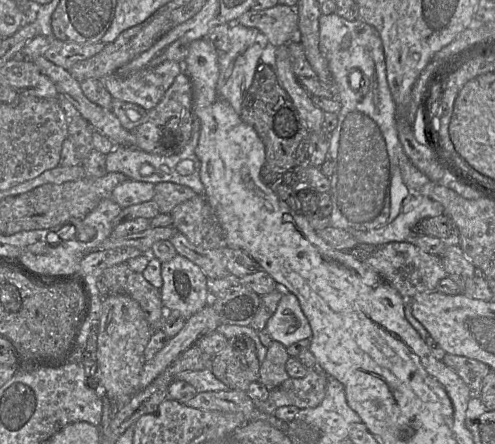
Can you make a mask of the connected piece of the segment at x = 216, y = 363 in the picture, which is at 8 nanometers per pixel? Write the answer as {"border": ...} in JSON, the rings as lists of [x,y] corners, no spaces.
{"border":[[[241,335],[228,339],[227,346],[212,360],[211,372],[230,390],[246,391],[251,383],[259,381],[260,364],[254,341]]]}

